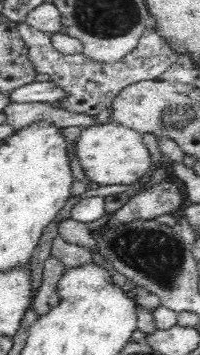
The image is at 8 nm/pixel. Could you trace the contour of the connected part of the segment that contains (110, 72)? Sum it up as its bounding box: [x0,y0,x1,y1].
[18,21,178,117]

